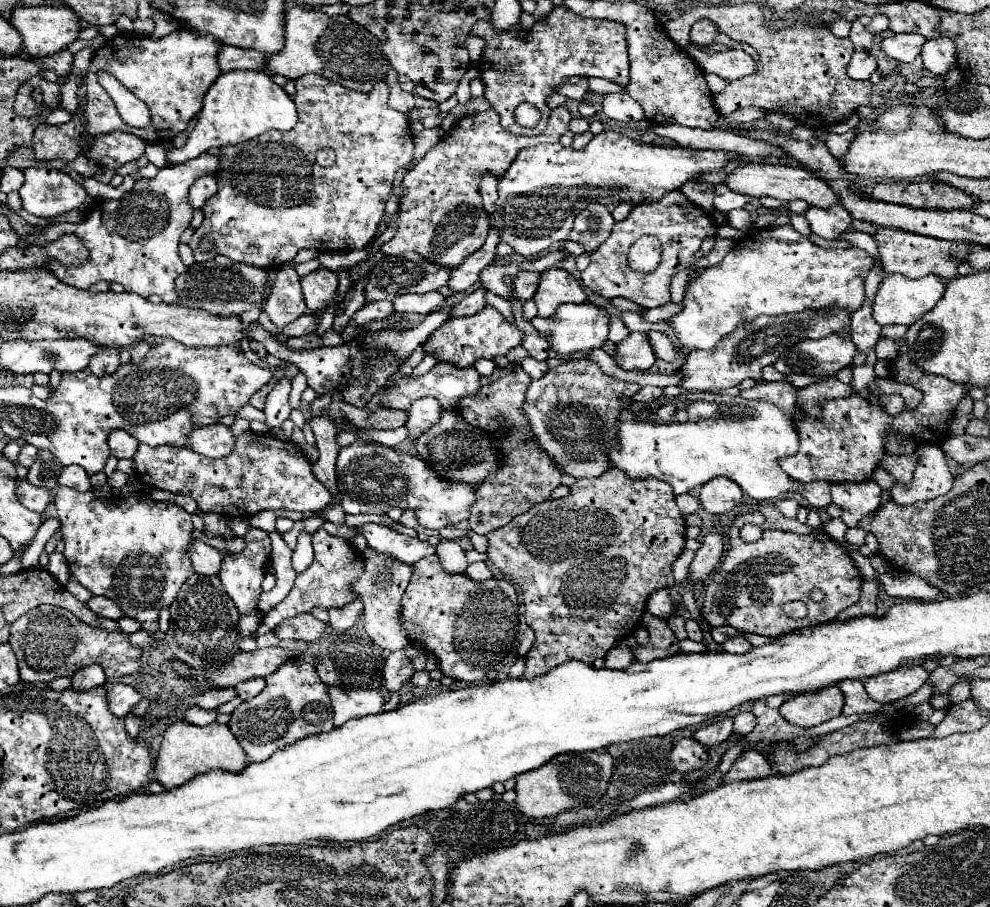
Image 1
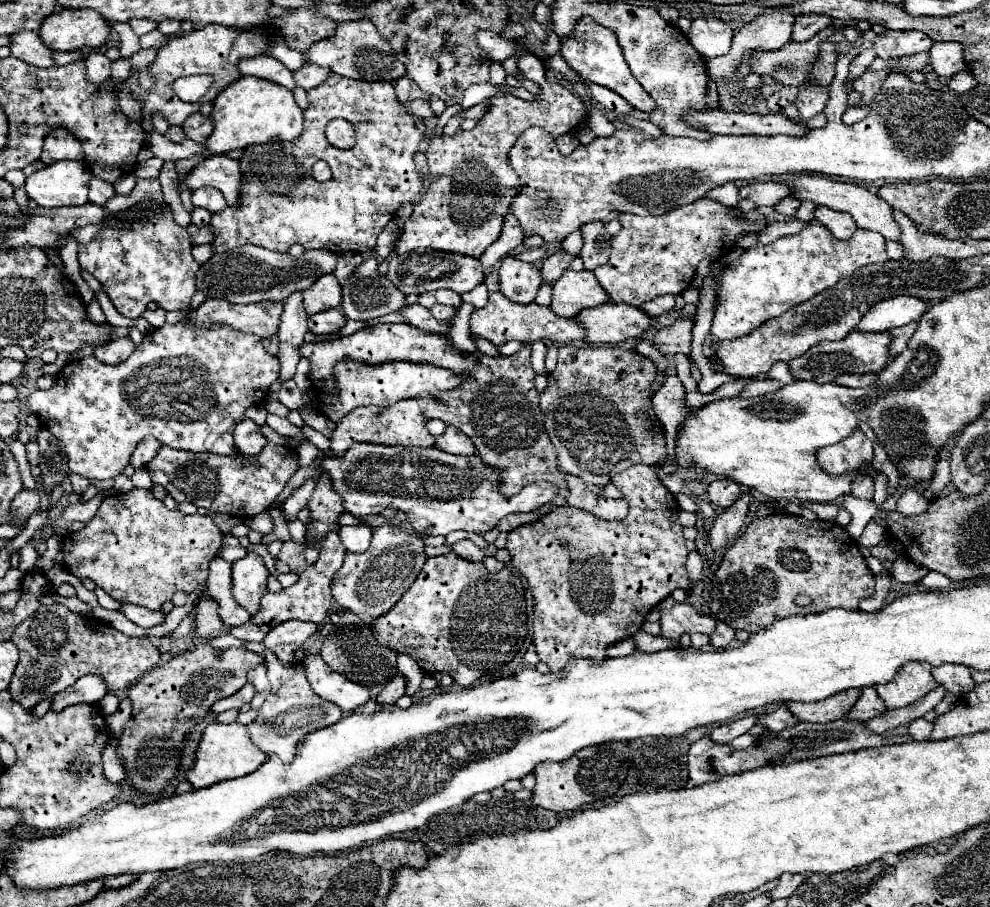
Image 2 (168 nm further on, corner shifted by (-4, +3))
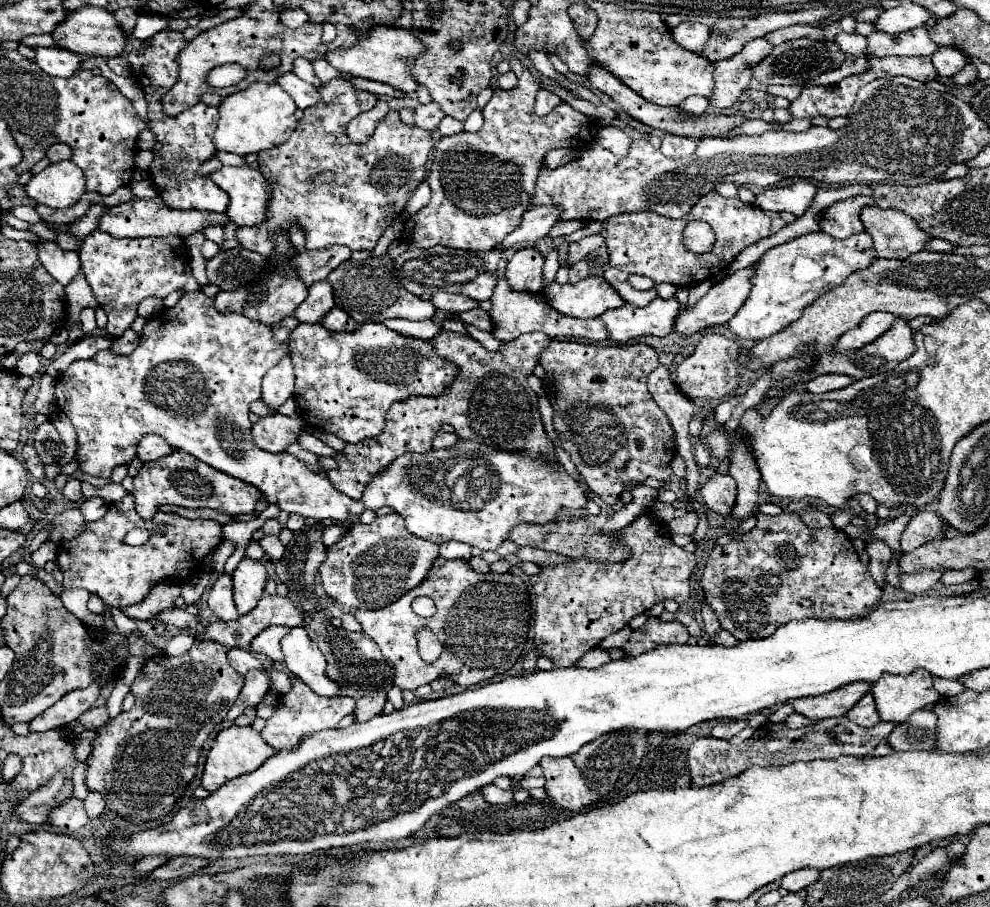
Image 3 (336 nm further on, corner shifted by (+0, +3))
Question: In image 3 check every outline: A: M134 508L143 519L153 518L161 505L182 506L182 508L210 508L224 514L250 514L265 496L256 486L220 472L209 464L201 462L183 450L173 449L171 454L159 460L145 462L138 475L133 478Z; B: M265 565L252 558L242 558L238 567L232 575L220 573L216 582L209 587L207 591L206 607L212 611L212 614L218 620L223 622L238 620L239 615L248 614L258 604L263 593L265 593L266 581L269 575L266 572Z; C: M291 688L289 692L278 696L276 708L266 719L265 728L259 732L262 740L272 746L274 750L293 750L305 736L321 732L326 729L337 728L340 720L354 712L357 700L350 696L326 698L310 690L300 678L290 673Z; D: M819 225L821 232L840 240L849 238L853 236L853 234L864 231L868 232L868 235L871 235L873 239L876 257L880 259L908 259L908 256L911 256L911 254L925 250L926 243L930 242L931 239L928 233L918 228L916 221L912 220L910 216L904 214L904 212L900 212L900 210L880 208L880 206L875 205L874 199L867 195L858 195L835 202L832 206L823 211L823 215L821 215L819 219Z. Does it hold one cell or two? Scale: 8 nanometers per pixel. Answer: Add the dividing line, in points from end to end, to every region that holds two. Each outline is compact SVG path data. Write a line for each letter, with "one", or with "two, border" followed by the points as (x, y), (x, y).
A: one
B: two, border (232, 575), (232, 598), (238, 615)
C: one
D: two, border (874, 205), (864, 205), (859, 210), (859, 219), (865, 230)

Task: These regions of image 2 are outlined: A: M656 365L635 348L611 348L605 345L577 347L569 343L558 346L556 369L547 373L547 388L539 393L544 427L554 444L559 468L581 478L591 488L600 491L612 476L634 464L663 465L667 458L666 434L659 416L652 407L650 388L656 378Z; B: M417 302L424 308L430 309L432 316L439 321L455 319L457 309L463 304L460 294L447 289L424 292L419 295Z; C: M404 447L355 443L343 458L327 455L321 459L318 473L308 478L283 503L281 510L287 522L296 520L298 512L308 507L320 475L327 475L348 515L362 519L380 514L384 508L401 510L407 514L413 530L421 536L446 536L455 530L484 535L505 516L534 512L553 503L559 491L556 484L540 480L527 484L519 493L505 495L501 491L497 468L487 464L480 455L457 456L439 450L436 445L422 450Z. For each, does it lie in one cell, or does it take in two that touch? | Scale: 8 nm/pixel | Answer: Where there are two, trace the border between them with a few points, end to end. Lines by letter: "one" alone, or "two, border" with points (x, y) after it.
A: one
B: two, border (457, 308), (444, 304), (435, 304), (430, 309)
C: one

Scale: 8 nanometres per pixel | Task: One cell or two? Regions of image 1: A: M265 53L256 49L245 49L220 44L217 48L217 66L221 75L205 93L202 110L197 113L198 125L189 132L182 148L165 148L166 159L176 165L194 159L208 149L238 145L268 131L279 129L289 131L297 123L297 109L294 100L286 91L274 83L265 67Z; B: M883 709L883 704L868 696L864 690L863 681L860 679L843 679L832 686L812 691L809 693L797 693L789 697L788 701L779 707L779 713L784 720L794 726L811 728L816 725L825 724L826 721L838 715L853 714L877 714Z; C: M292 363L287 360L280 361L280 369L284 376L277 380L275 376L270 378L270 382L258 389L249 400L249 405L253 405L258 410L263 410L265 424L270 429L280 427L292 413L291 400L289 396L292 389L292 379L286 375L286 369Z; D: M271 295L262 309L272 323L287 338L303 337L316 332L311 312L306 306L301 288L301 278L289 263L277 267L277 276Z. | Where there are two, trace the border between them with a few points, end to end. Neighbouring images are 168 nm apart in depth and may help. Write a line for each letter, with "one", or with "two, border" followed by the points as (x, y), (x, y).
A: two, border (265, 71), (263, 69), (234, 69), (221, 72)
B: two, border (837, 684), (837, 688), (843, 694), (842, 713)
C: two, border (277, 380), (265, 397), (263, 410)
D: two, border (308, 312), (288, 322), (281, 330)

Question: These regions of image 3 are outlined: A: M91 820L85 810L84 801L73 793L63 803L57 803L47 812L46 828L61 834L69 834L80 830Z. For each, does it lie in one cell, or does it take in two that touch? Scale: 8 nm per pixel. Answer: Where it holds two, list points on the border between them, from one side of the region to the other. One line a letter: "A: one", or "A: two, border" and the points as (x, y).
A: one

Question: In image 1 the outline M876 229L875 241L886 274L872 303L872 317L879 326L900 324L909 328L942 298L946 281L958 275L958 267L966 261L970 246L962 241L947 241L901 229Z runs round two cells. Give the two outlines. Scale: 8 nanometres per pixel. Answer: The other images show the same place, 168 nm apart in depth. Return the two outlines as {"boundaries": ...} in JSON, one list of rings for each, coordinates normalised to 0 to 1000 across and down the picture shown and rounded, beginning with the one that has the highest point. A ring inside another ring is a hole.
{"boundaries":[[[[885,250],[885,268],[891,283],[894,301],[908,301],[919,308],[928,308],[932,303],[945,302],[953,309],[964,308],[968,303],[968,294],[976,288],[980,271],[972,266],[957,266],[943,261],[911,255]]],[[[895,301],[889,310],[885,330],[881,334],[881,350],[888,359],[909,357],[918,362],[941,338],[945,337],[945,333],[954,324],[955,315],[956,310],[945,302],[932,303],[928,308],[919,308],[908,301]]]]}

